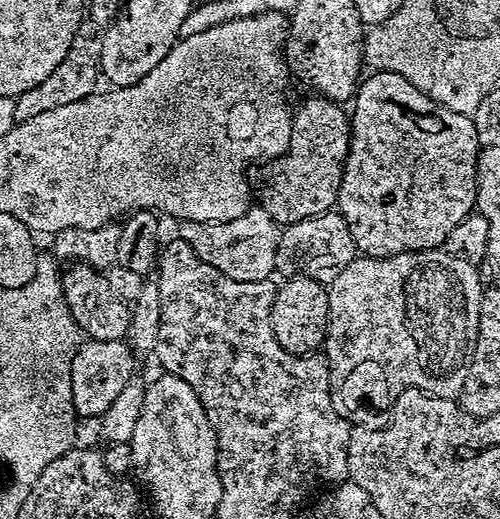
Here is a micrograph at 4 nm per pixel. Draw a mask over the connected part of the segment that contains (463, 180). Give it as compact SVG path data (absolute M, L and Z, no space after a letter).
M376 70L373 76L365 75L361 79L354 97L354 103L350 108L352 121L352 149L348 152L348 158L344 163L344 174L340 183L340 193L336 199L338 211L346 218L346 226L350 226L350 234L354 238L357 249L365 256L397 256L403 252L426 252L439 249L449 234L476 208L476 167L480 157L480 143L476 133L476 122L472 116L458 114L438 102L434 102L418 86L414 86L402 74Z

